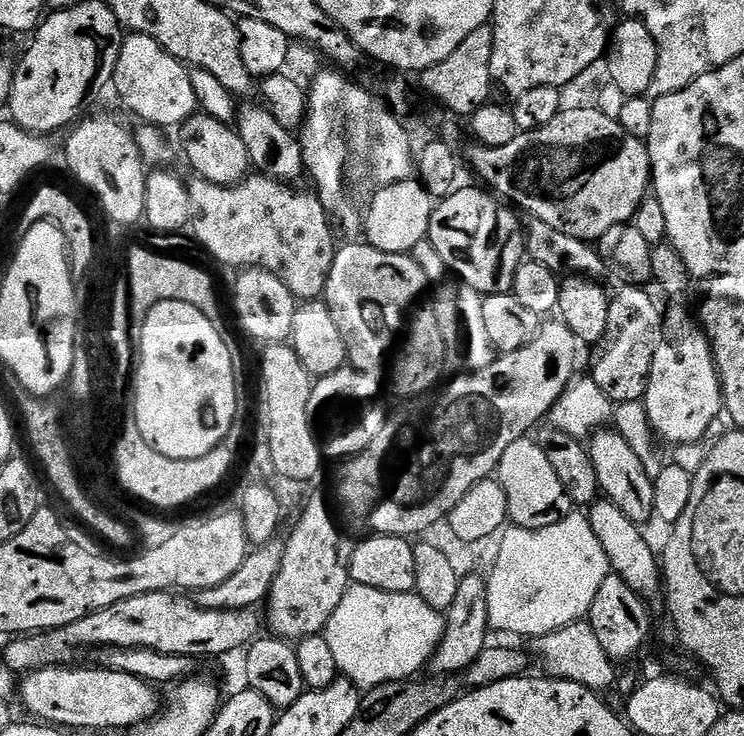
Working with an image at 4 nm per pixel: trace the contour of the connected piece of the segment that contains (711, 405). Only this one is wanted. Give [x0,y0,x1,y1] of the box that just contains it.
[643,308,724,446]

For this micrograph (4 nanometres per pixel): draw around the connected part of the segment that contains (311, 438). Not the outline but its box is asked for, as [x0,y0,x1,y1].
[260,343,322,484]

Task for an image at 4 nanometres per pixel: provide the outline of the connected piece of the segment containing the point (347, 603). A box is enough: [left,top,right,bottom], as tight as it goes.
[322,584,445,690]

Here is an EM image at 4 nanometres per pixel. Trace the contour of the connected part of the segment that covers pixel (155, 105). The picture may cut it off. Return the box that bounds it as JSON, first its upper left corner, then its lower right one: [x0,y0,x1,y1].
[111,32,198,130]

